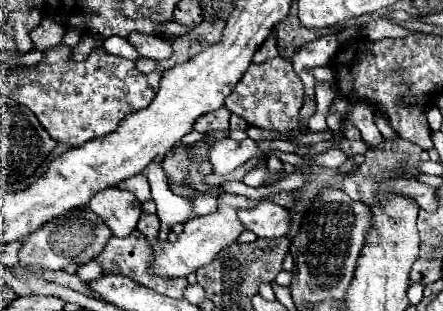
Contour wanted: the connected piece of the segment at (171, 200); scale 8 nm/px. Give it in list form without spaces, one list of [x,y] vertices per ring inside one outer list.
[[[152,160],[152,164],[142,172],[152,188],[152,200],[156,202],[156,214],[160,218],[160,240],[168,240],[168,234],[174,224],[182,224],[192,216],[192,202],[184,200],[170,192],[166,174],[160,168],[160,162]]]

